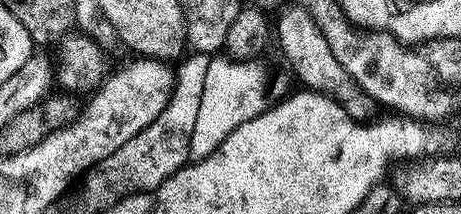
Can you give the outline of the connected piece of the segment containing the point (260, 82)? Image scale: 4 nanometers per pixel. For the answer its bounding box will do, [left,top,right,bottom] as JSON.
[188,55,269,161]

